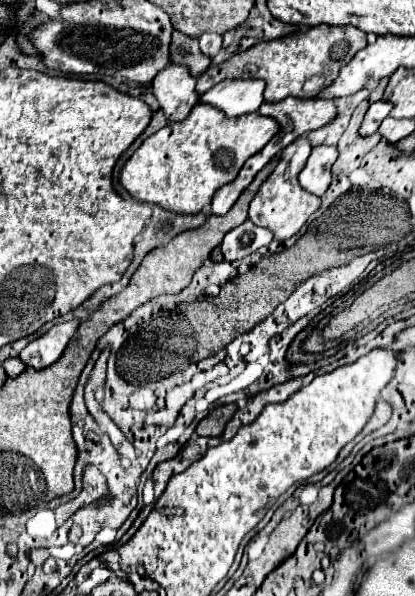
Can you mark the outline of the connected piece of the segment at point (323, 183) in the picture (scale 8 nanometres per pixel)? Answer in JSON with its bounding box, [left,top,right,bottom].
[299,146,337,196]

